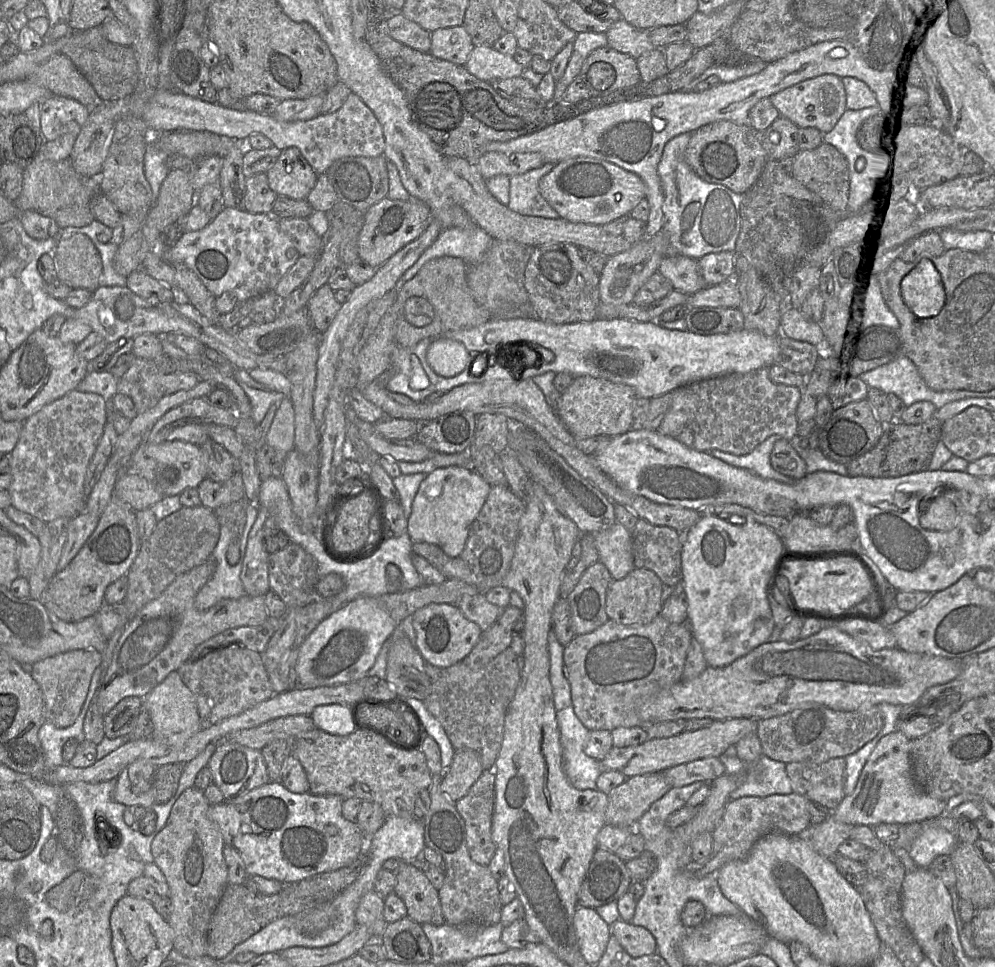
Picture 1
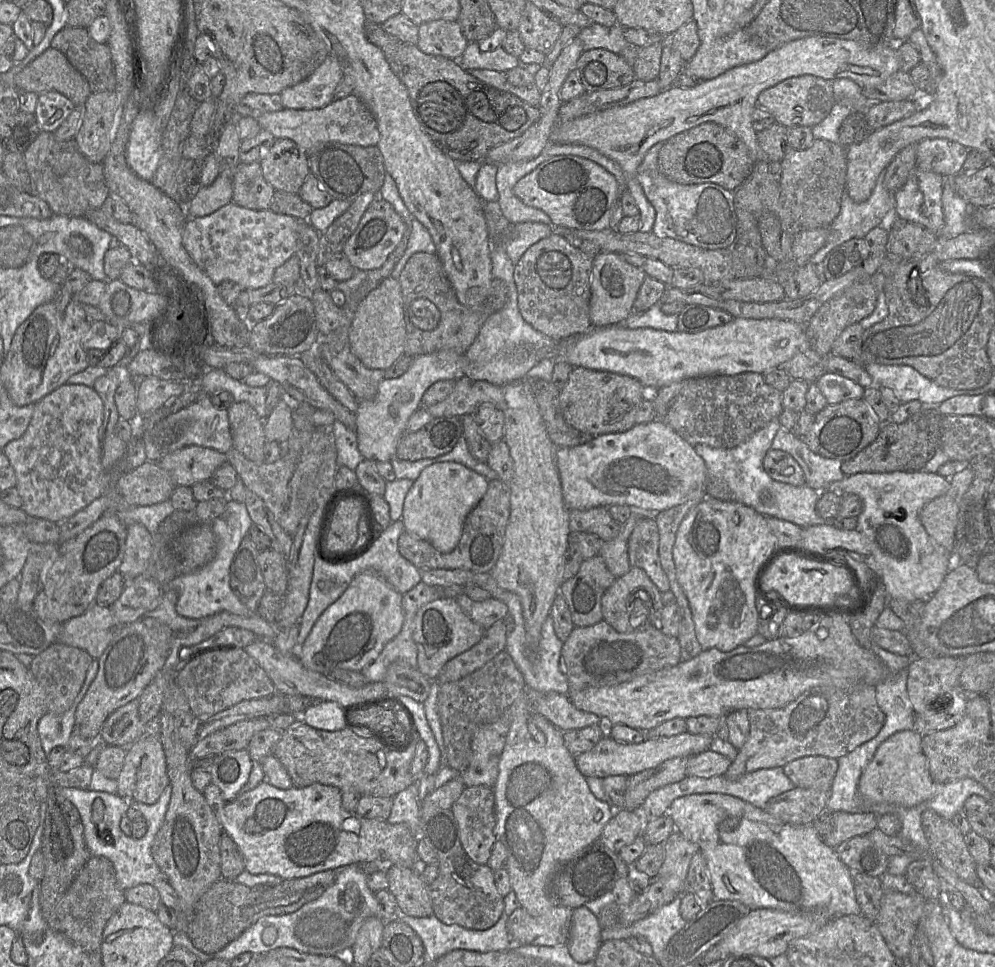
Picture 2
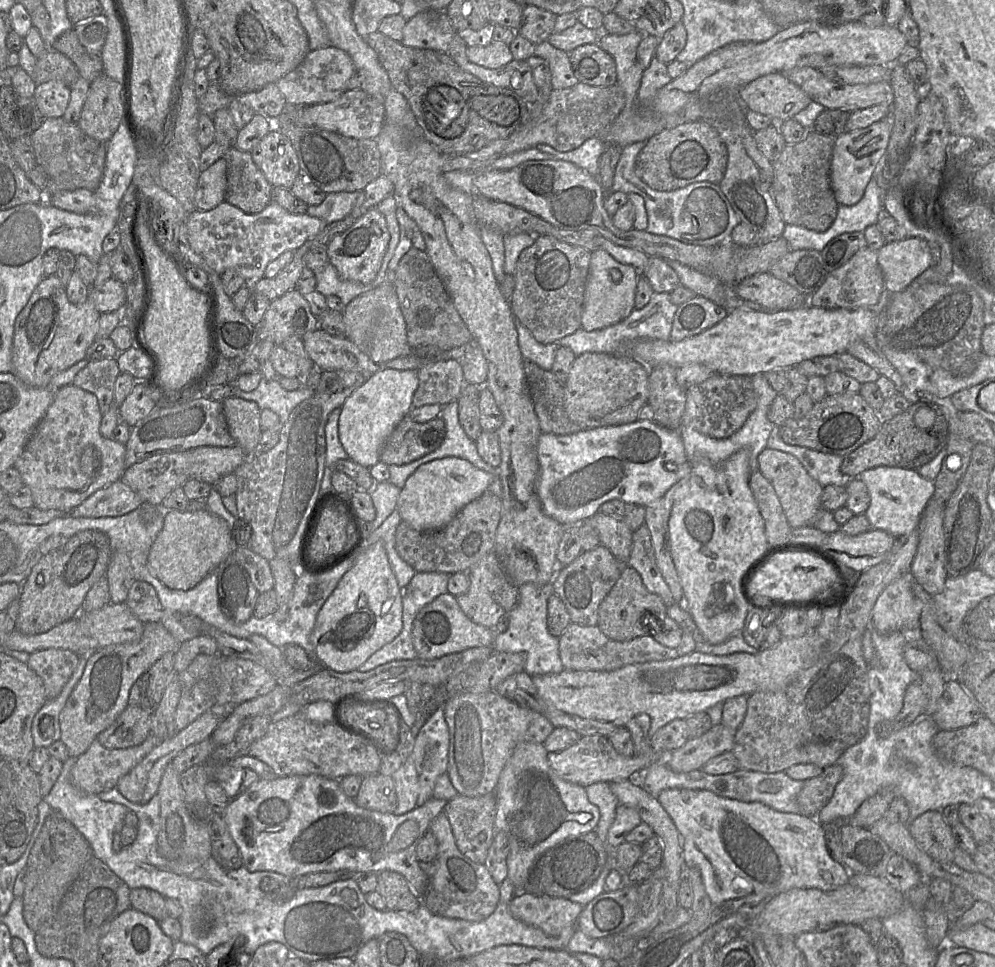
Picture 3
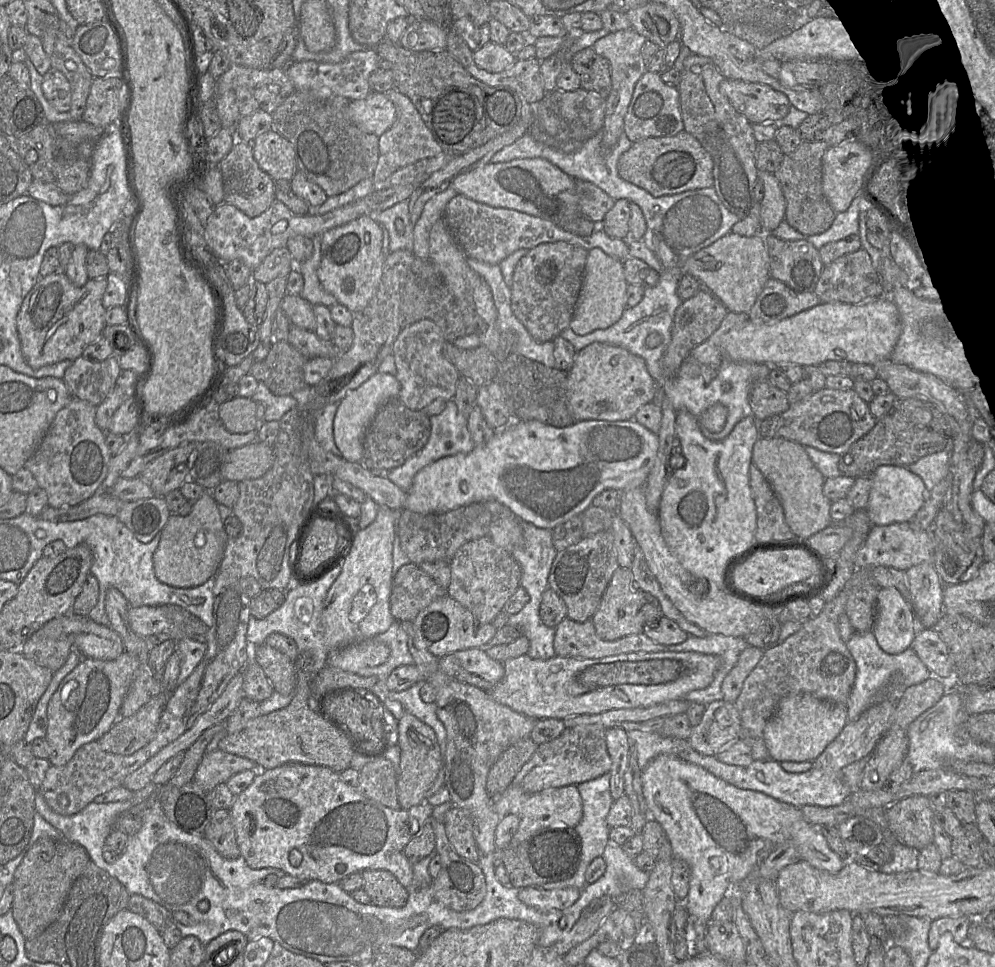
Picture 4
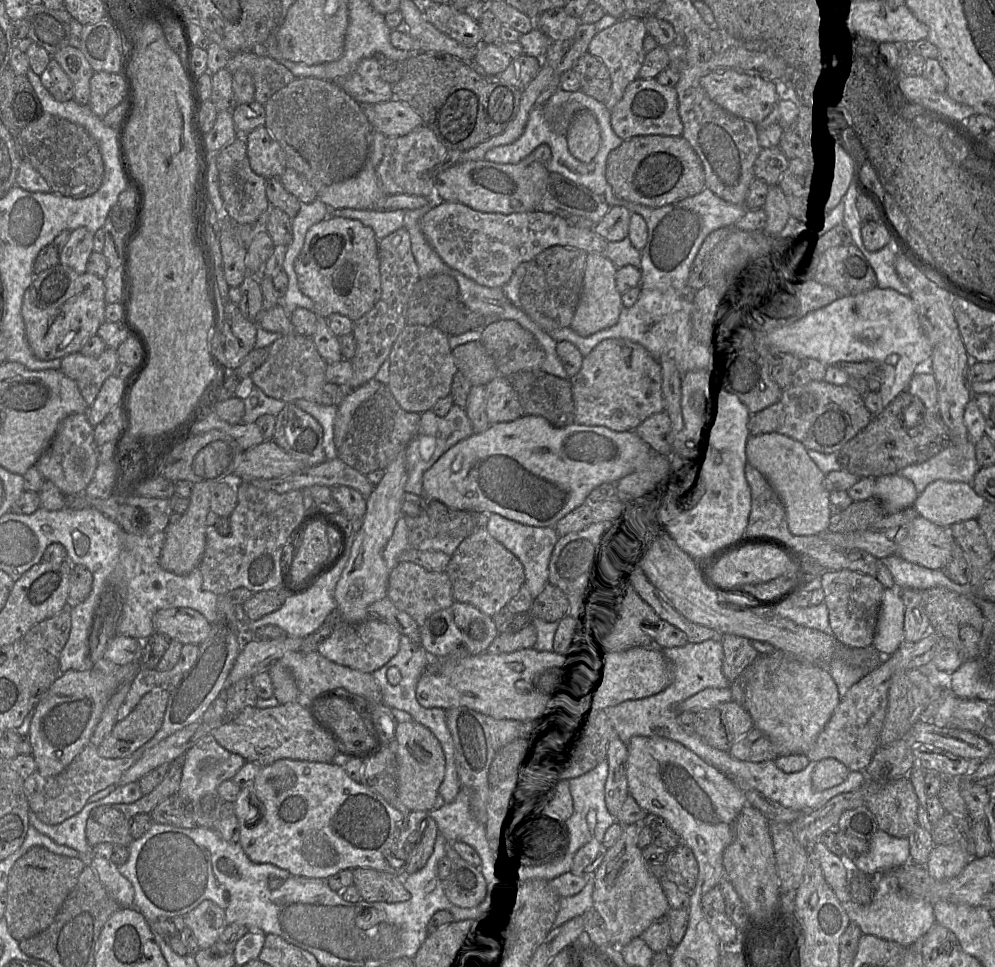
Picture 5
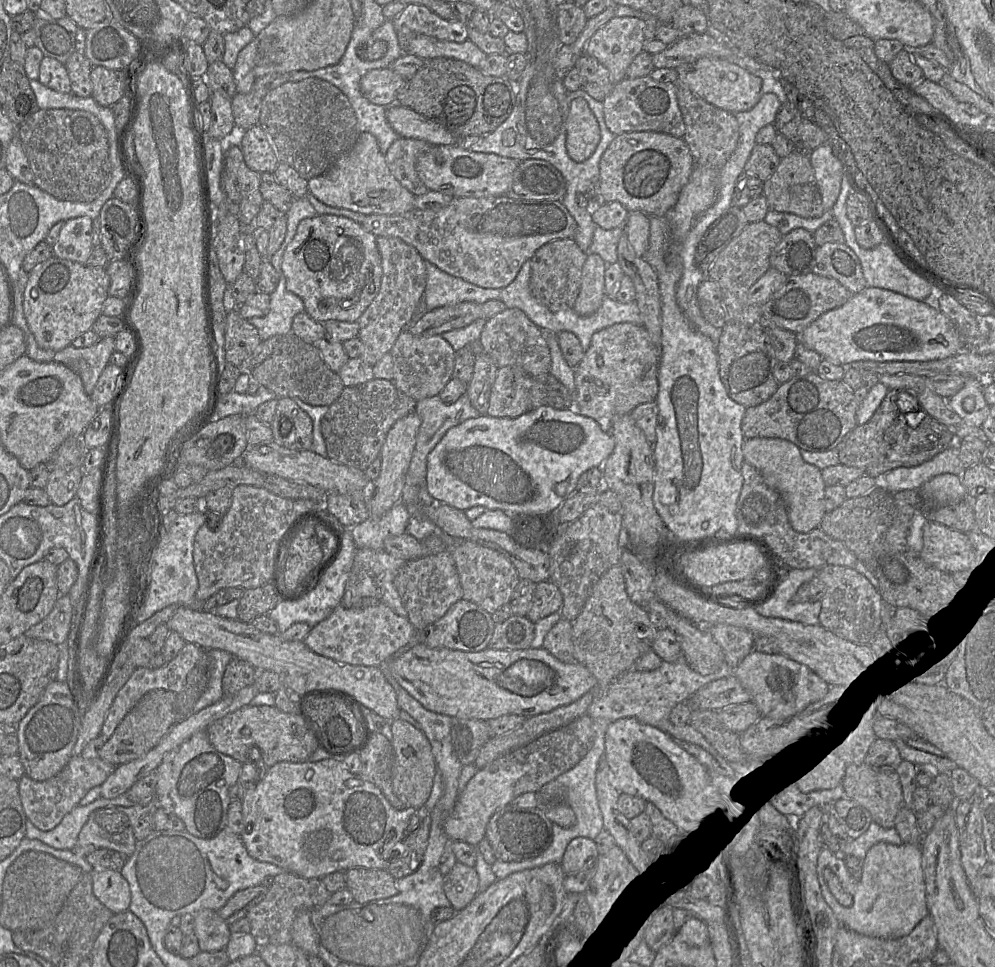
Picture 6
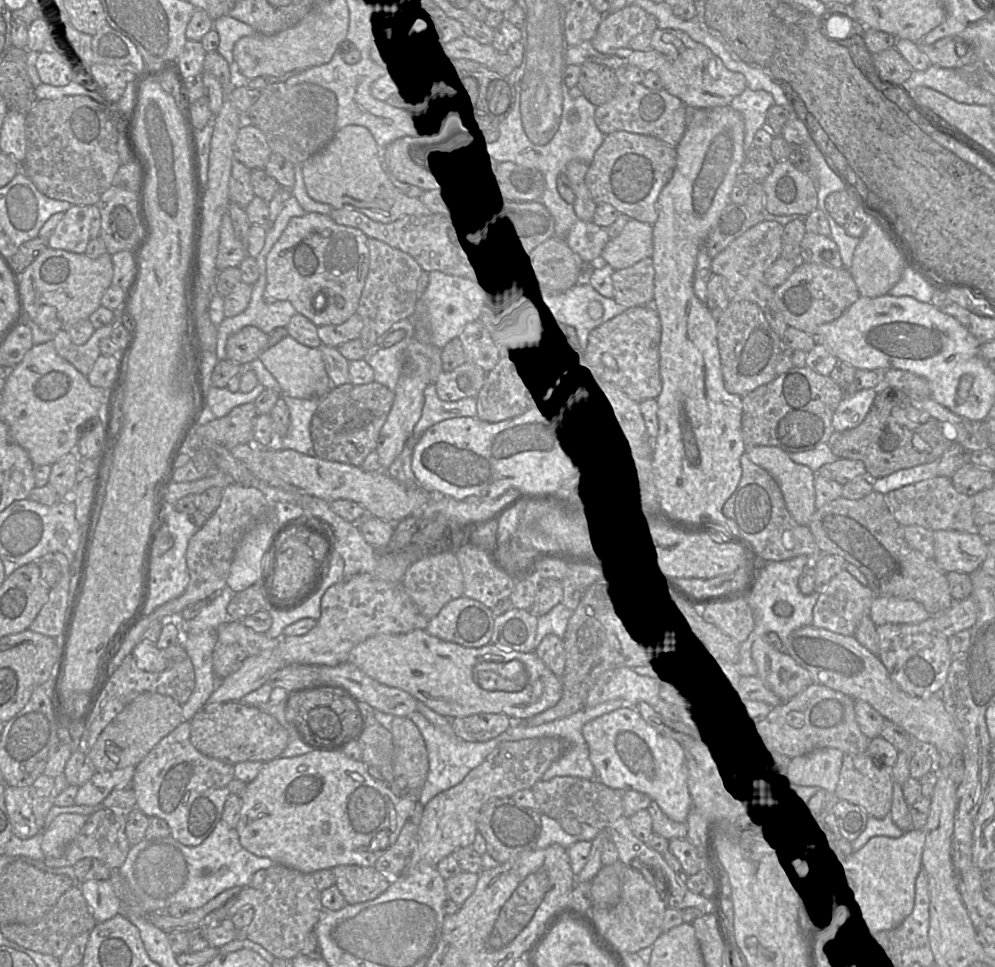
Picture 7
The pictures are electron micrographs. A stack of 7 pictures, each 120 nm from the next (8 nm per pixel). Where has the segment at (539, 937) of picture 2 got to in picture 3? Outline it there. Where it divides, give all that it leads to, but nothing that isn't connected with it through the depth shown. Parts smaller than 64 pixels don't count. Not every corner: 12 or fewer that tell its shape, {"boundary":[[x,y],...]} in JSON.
{"boundary":[[515,893],[515,919],[550,936],[576,923],[569,899]]}

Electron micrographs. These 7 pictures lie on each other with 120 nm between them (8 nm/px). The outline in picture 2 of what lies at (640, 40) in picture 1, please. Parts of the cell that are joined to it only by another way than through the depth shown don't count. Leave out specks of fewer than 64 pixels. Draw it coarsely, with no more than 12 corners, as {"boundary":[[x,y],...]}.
{"boundary":[[592,23],[577,37],[584,50],[602,48],[620,54],[630,45],[619,24]]}

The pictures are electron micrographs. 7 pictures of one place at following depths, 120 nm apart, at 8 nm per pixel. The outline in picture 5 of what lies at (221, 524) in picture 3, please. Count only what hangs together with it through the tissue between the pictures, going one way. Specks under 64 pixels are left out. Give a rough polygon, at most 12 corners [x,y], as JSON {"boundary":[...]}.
{"boundary":[[194,483],[188,510],[164,530],[164,570],[185,576],[206,546],[210,484]]}

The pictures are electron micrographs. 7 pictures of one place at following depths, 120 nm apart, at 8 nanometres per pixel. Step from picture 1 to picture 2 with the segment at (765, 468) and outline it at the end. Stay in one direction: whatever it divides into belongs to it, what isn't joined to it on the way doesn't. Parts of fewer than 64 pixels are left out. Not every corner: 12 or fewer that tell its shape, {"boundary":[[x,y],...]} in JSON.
{"boundary":[[773,420],[734,448],[693,446],[706,496],[802,528],[832,522],[818,491],[775,481]]}

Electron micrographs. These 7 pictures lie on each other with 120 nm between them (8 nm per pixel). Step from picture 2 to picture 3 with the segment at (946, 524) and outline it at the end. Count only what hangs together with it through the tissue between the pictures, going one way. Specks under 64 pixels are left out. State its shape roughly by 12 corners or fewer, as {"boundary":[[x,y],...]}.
{"boundary":[[943,501],[926,505],[909,569],[931,596],[944,590]]}

